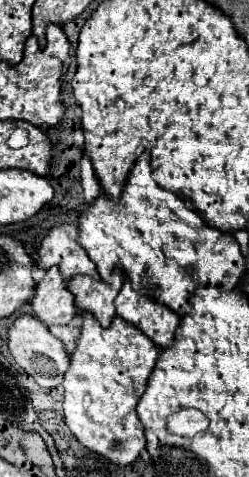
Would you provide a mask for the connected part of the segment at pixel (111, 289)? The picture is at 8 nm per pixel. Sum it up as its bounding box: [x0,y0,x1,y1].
[68,267,124,327]

